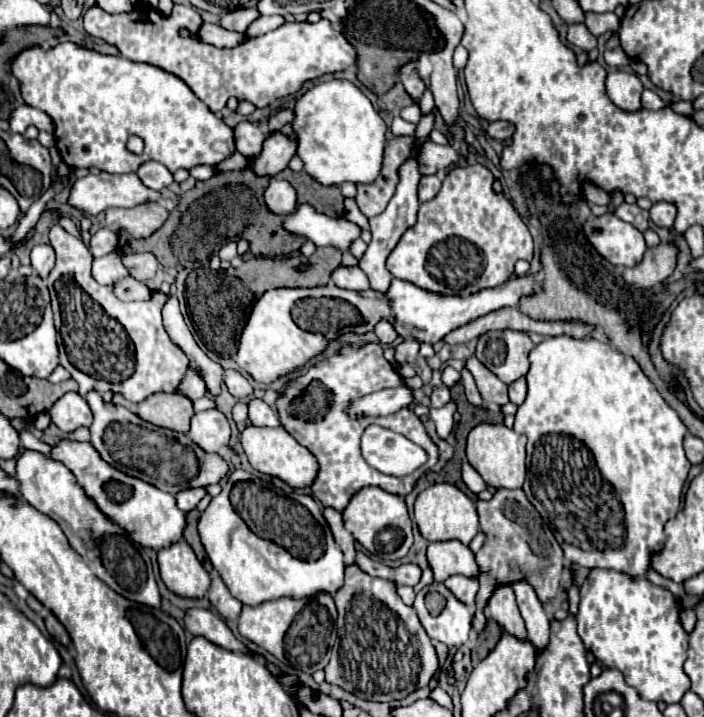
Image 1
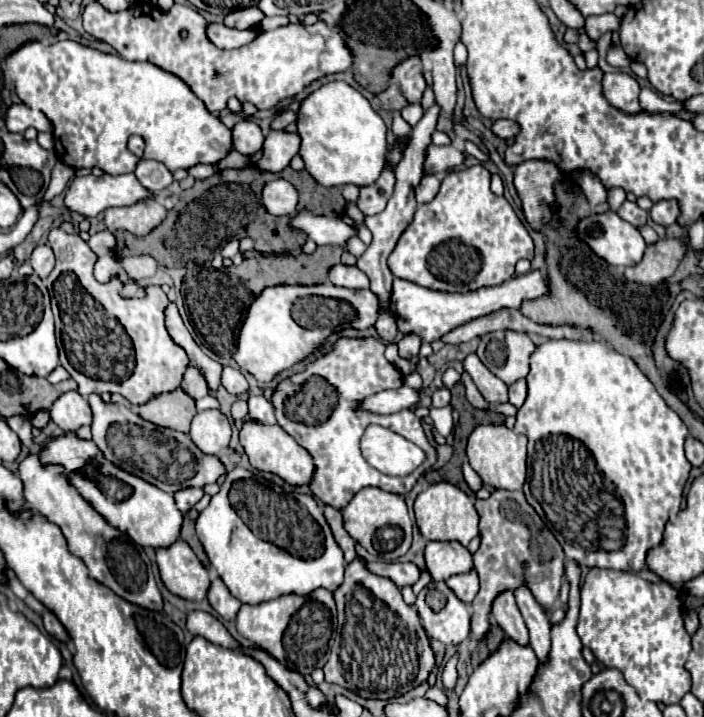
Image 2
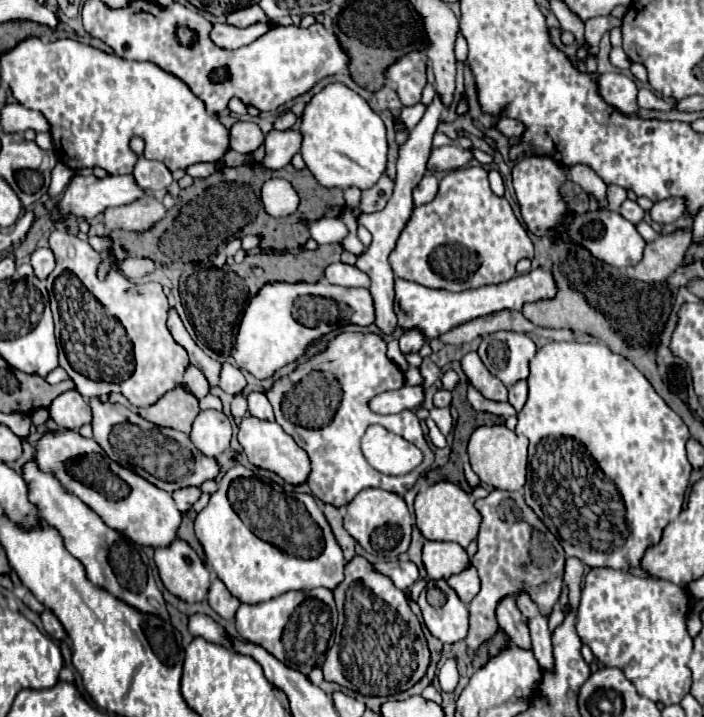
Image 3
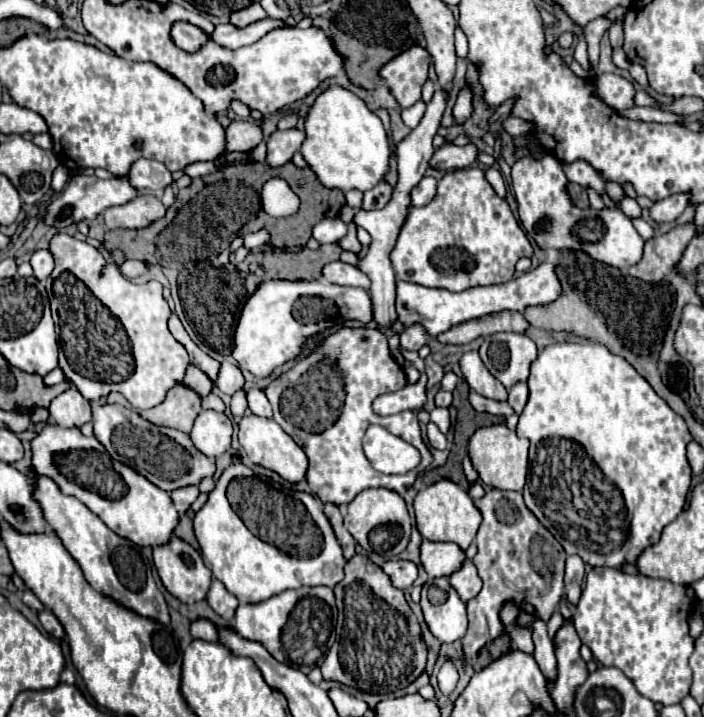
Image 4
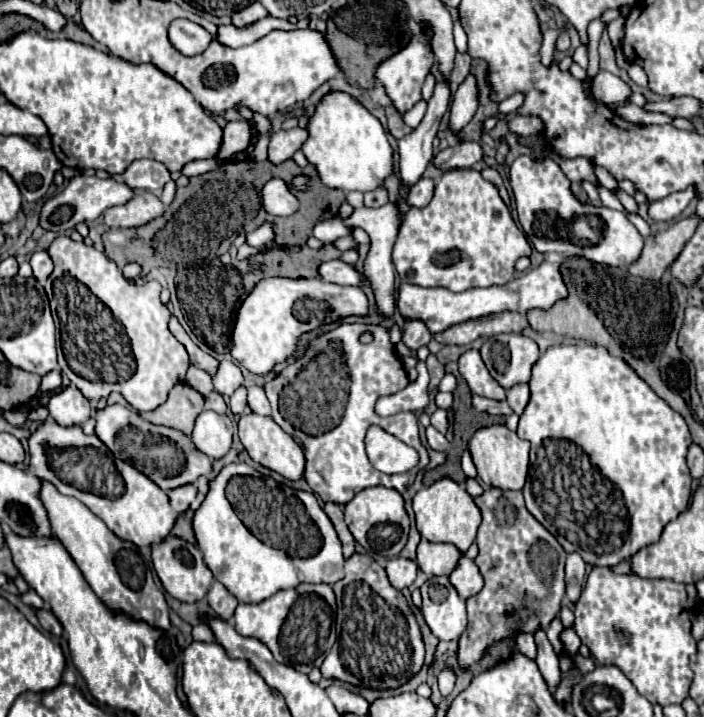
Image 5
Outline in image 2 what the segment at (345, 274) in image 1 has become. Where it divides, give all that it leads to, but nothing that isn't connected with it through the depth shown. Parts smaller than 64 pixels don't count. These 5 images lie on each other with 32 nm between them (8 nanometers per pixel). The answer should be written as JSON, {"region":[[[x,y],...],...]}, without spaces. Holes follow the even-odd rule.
{"region":[[[338,264],[336,268],[332,268],[328,278],[336,286],[352,288],[352,290],[362,290],[362,288],[370,286],[368,276],[358,266],[342,266],[342,264]]]}

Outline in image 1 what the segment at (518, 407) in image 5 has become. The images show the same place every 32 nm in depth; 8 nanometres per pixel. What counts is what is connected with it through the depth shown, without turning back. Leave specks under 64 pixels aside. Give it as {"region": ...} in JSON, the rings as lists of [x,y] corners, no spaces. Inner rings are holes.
{"region":[[[518,378],[516,382],[510,384],[510,402],[520,406],[524,402],[524,396],[526,396],[526,380]]]}

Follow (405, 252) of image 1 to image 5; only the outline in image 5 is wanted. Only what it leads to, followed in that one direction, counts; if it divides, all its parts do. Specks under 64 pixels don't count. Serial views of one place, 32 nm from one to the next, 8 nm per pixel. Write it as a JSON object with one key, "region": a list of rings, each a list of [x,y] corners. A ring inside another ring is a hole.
{"region":[[[474,168],[448,170],[440,178],[434,190],[434,198],[424,208],[410,208],[402,220],[398,240],[392,252],[394,268],[402,282],[418,286],[442,286],[452,292],[464,292],[468,288],[486,288],[496,284],[506,284],[514,276],[514,264],[520,256],[530,256],[532,246],[528,244],[524,232],[516,226],[508,206],[498,196],[498,190],[482,178]]]}

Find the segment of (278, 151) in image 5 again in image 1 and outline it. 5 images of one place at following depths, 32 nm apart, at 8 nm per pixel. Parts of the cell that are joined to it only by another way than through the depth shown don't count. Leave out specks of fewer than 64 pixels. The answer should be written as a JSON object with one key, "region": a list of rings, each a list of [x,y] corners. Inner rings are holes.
{"region":[[[272,132],[266,138],[260,156],[250,160],[248,166],[256,176],[268,176],[270,180],[274,180],[274,176],[288,166],[294,154],[296,154],[296,140],[292,136],[288,138],[280,132]]]}

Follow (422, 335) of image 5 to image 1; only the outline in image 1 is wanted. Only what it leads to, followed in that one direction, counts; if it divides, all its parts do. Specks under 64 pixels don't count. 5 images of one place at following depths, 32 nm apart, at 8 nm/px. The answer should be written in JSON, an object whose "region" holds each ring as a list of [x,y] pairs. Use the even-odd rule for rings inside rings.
{"region":[[[402,340],[398,346],[396,346],[396,352],[394,352],[394,362],[392,366],[398,370],[398,364],[414,364],[416,356],[418,356],[418,346],[416,340]]]}

